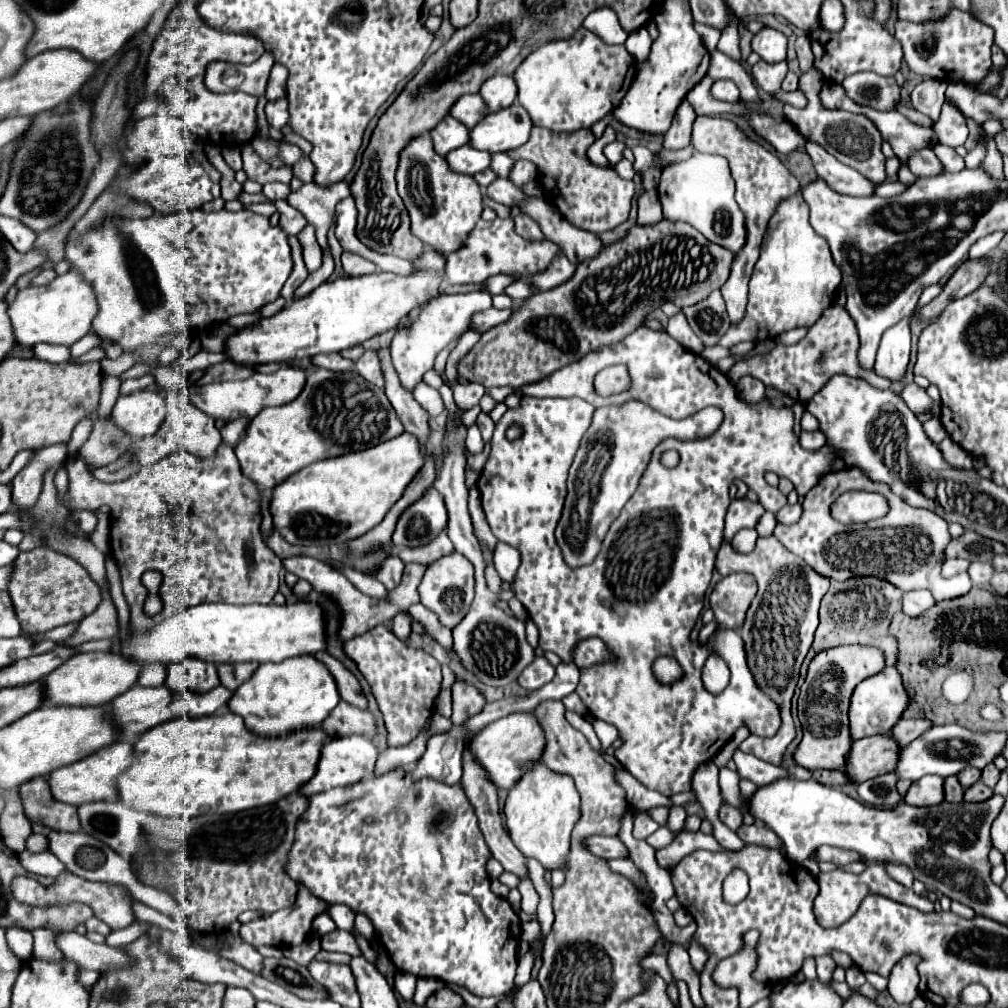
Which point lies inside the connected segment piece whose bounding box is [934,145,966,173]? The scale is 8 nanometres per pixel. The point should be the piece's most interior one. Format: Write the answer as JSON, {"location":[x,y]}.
{"location":[949,157]}

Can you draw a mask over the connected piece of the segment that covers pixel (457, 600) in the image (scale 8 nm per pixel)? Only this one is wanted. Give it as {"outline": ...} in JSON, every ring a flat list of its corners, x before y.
{"outline":[[458,551,448,553,436,559,426,569,418,591,420,591,420,603,432,609,442,625,454,629,454,625,458,625,458,621,462,621,462,617,468,613,470,603,474,599,474,565]]}

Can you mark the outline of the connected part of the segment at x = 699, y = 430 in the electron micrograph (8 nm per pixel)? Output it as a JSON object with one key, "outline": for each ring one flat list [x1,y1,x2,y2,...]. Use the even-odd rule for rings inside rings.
{"outline":[[628,401,620,407,596,409,592,425,586,431,586,437,582,439,582,445,574,457,572,467,570,467,568,495,566,495,562,519,558,521,558,527,556,527,556,541,558,541,558,547,562,549,566,565,576,569,576,567,592,563,598,557,598,553,602,549,604,535,608,533,614,519,620,515,628,497,634,495,638,481,640,481,640,477,642,477,642,473,650,461,650,453,652,453,654,445,658,445,658,441,662,441,666,437,678,437,678,439,704,437,706,433,714,433,714,429,718,429,720,421,722,421,722,411,718,407,704,407,686,419,670,419,670,417,654,411,652,407,648,407,640,401]]}

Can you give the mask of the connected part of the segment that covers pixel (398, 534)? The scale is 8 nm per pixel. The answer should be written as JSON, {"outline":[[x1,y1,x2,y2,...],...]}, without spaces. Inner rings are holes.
{"outline":[[430,487,398,519,392,543,396,547,420,547,446,527,446,507,442,495]]}

